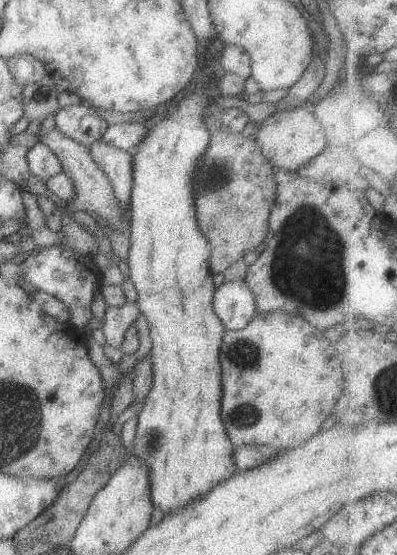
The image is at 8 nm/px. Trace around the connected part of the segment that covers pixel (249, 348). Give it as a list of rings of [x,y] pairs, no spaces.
[[[279,311],[266,315],[256,313],[244,328],[237,329],[236,331],[225,330],[219,349],[222,378],[220,417],[225,426],[228,439],[233,447],[238,446],[238,444],[266,444],[266,446],[272,446],[272,448],[276,448],[276,450],[288,450],[288,448],[294,448],[296,444],[300,444],[302,440],[306,440],[306,438],[310,438],[312,434],[318,432],[322,420],[330,414],[332,406],[336,404],[336,400],[338,400],[338,396],[340,396],[340,392],[342,392],[342,386],[340,386],[340,384],[342,384],[340,353],[334,342],[328,342],[324,336],[328,336],[328,334],[325,332],[324,334],[320,334],[320,331],[314,329],[303,319]]]

